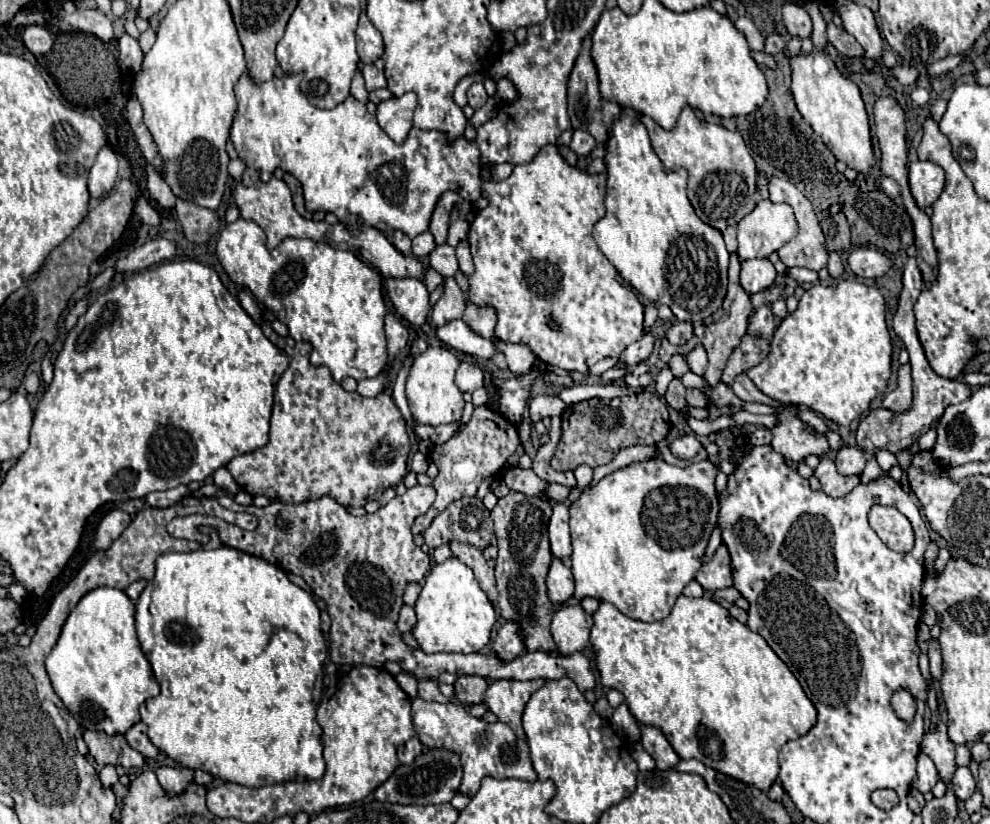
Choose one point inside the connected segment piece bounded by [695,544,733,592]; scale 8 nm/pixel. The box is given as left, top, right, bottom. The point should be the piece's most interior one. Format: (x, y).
(717, 574)

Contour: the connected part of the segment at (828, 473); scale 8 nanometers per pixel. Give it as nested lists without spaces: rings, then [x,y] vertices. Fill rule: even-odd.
[[[823,456],[815,468],[815,476],[821,482],[821,488],[829,496],[845,496],[859,484],[859,476],[843,476],[835,470],[835,462],[829,456]]]

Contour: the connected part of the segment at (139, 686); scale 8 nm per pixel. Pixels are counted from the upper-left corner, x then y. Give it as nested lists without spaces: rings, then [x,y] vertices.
[[[95,588],[87,592],[71,610],[61,636],[45,660],[53,690],[63,700],[81,729],[90,729],[90,721],[81,717],[85,700],[97,704],[105,712],[105,720],[97,724],[107,736],[125,734],[139,722],[139,706],[159,694],[153,670],[141,652],[135,632],[135,606],[123,590]]]

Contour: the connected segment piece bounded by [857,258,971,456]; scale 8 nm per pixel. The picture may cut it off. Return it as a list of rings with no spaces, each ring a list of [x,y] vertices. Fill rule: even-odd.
[[[909,258],[903,270],[903,290],[899,296],[899,308],[893,316],[893,330],[895,334],[903,340],[907,352],[909,352],[909,364],[911,364],[911,378],[913,378],[913,406],[909,412],[901,412],[901,414],[893,414],[885,408],[879,410],[871,410],[859,424],[857,428],[857,444],[861,450],[865,450],[867,454],[875,454],[875,450],[889,450],[889,452],[897,452],[901,448],[911,446],[913,442],[917,442],[927,430],[935,428],[945,412],[947,406],[951,404],[959,404],[963,400],[967,400],[971,396],[971,388],[959,380],[945,380],[941,376],[937,376],[933,372],[933,368],[929,366],[925,354],[923,354],[923,346],[919,342],[917,336],[917,328],[915,328],[915,316],[913,316],[913,306],[919,298],[923,290],[923,276],[921,270],[917,266],[916,258]]]

